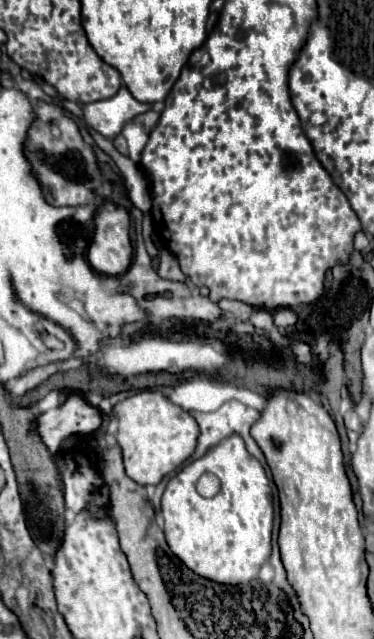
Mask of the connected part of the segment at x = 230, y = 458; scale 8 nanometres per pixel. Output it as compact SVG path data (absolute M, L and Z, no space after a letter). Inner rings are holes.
M232 435L212 447L204 457L186 465L162 495L164 535L172 553L196 575L224 585L250 583L272 551L274 507L270 481L264 467L252 457L240 435ZM204 473L214 473L222 489L216 497L204 499L196 491L196 481Z

